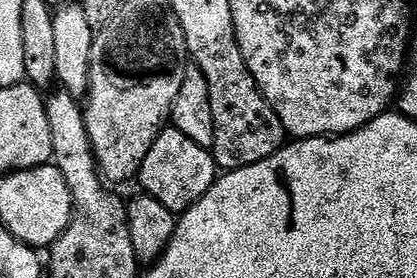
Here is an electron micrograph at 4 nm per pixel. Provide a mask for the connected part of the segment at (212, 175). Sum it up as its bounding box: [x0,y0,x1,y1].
[137,129,217,213]

